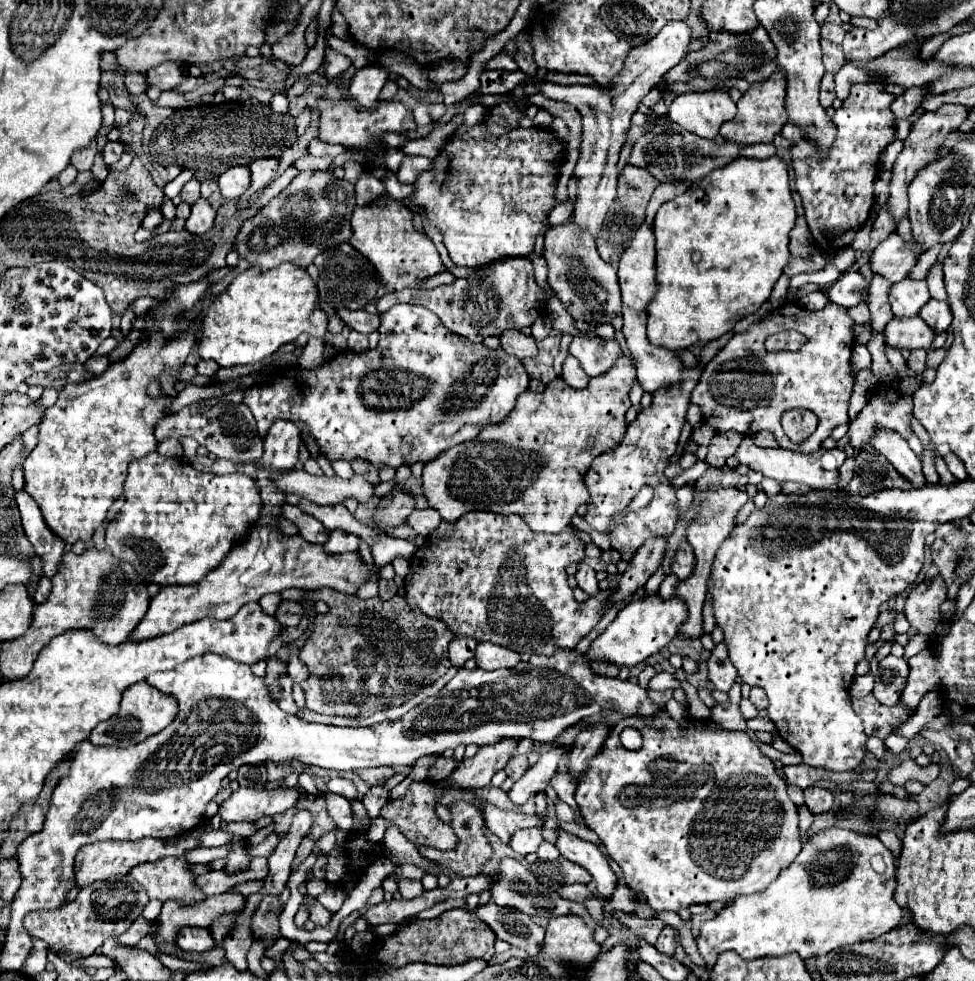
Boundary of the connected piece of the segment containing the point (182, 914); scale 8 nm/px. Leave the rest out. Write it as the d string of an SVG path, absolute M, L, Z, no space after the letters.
M223 893L201 901L199 905L184 906L169 900L163 905L159 917L155 919L157 943L175 943L181 927L211 927L221 915L241 913L245 907L245 895Z

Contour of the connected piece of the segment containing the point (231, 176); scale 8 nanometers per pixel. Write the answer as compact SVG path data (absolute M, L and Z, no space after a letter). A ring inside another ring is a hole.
M245 165L229 167L219 177L219 189L225 199L239 199L251 187L251 171Z

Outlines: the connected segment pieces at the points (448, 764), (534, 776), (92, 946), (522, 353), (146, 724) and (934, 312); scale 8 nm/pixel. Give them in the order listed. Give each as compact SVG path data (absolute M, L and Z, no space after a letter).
M437 757L435 763L431 765L425 781L441 781L445 777L449 777L449 773L453 773L453 769L457 767L457 761L453 757L445 759L445 757Z
M551 747L551 751L543 753L539 761L533 767L529 767L527 773L511 787L509 799L515 805L525 805L531 795L541 793L549 785L553 773L557 771L557 763L563 757L563 753L565 753L563 747Z
M129 875L115 877L111 881L97 881L95 885L87 885L79 889L75 901L65 903L57 911L33 911L23 919L23 927L35 939L47 943L49 951L57 953L66 963L88 957L95 953L97 947L103 945L109 937L119 937L125 933L131 923L141 915L149 897L131 881Z
M507 331L507 333L503 333L503 337L501 337L501 347L503 347L507 353L511 353L511 355L515 355L515 357L519 357L519 359L525 359L525 357L535 359L535 357L537 357L535 339L523 335L521 331Z
M147 681L135 683L129 689L125 689L123 699L121 699L121 707L119 713L115 717L111 717L109 721L99 723L93 731L89 741L93 745L115 745L115 747L129 747L135 745L139 741L145 741L149 735L159 733L161 729L165 729L173 719L177 717L177 703L173 697L167 697L159 691L155 691L155 687L147 685Z
M931 299L927 305L923 305L919 317L921 317L935 333L945 333L945 331L949 331L949 325L951 325L951 319L953 319L947 301L935 301L935 299Z

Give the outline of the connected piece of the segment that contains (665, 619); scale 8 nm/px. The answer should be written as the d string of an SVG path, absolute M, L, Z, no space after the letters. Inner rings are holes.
M659 595L637 599L625 605L613 623L591 643L589 651L585 653L587 661L609 661L617 667L635 667L643 663L647 657L659 653L667 643L675 637L675 629L679 629L679 621L687 617L687 609L683 609L683 601L663 601Z

